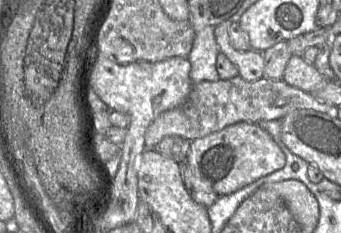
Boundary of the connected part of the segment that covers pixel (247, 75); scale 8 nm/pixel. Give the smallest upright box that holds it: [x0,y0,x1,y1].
[214,21,264,82]

